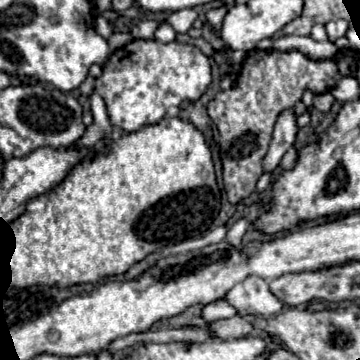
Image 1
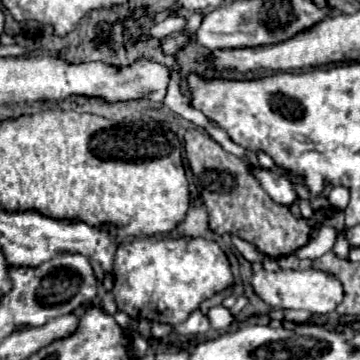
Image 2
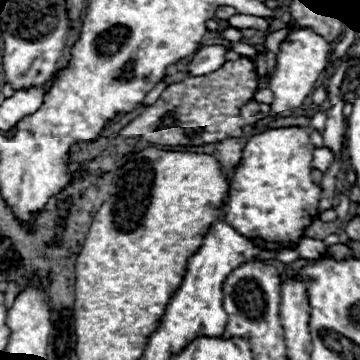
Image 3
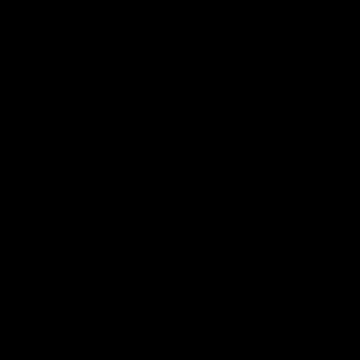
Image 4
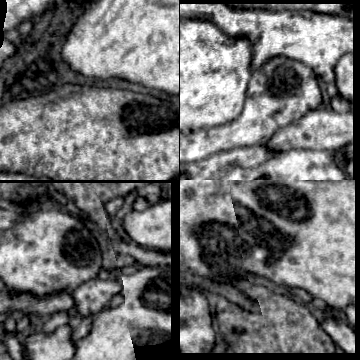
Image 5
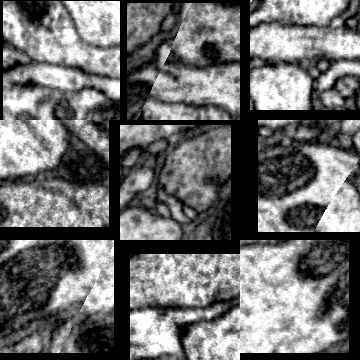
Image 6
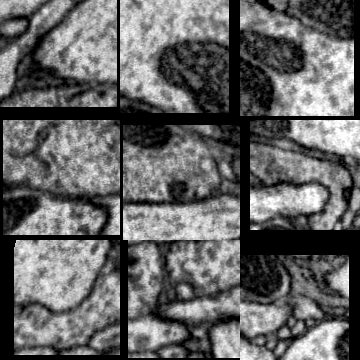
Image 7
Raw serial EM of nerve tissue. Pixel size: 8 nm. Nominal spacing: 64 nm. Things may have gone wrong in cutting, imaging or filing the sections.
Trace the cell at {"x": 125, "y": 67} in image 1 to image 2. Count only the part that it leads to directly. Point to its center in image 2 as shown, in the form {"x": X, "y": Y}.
{"x": 166, "y": 279}

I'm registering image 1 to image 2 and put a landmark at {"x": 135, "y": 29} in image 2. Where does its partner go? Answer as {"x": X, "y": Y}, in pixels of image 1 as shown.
{"x": 223, "y": 321}

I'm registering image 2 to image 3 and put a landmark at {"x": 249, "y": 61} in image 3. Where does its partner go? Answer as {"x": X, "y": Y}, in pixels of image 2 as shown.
{"x": 301, "y": 237}

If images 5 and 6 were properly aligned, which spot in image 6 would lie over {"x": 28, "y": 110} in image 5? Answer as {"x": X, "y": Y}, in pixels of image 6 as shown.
{"x": 94, "y": 201}

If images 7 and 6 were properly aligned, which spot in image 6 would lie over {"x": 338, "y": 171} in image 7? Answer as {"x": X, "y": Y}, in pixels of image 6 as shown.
{"x": 174, "y": 150}

